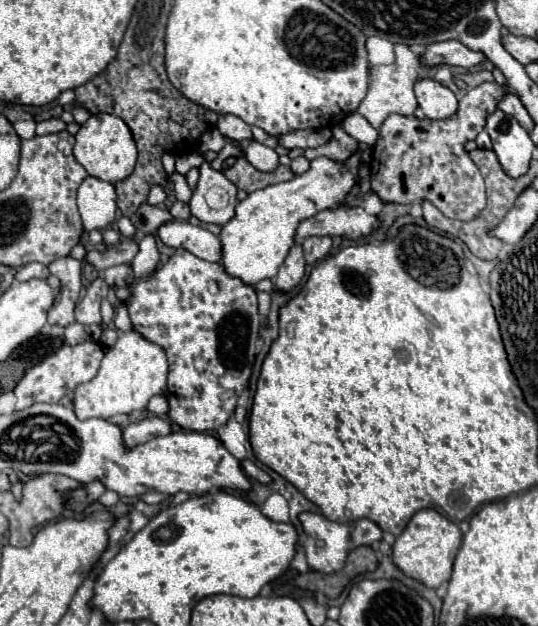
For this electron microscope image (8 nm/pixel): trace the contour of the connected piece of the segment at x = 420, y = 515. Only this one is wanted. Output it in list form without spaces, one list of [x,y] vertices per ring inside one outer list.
[[[422,509],[410,519],[404,533],[396,537],[396,543],[392,545],[392,561],[398,569],[402,569],[404,575],[414,577],[416,581],[424,583],[430,589],[436,589],[444,581],[450,581],[452,565],[460,549],[460,541],[462,541],[462,533],[458,525],[448,521],[444,515],[440,515],[434,509]]]

